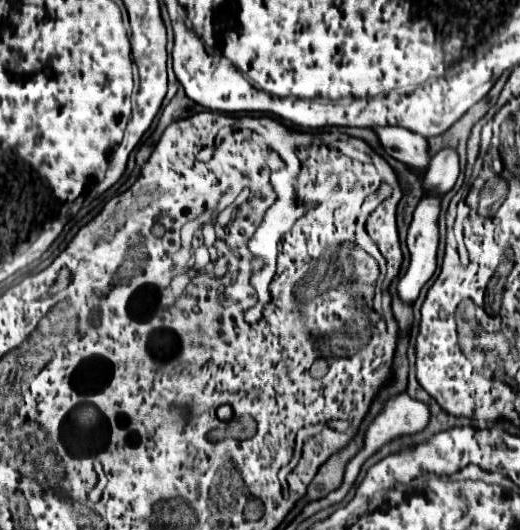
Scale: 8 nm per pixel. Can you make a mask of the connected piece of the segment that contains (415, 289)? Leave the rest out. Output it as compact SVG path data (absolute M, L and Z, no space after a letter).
M427 194L415 214L413 214L413 222L409 226L409 234L407 234L407 248L411 254L411 262L409 268L405 272L405 276L399 280L397 284L397 294L401 298L403 304L413 304L421 292L421 288L425 286L425 282L433 276L435 266L437 266L437 244L439 244L439 230L437 230L437 216L439 216L439 196Z

